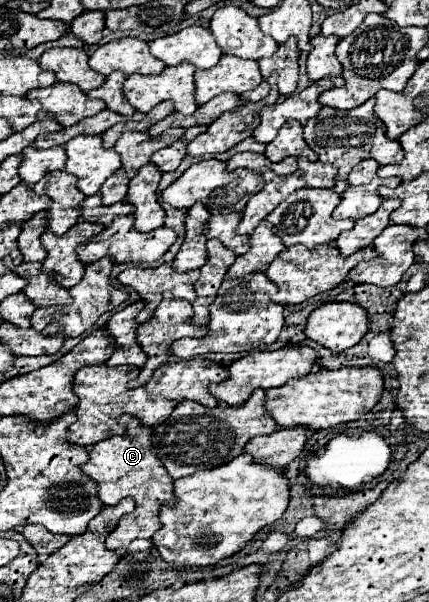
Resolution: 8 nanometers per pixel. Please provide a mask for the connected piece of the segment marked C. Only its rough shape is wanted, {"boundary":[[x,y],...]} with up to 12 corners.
{"boundary":[[135,426],[91,448],[81,470],[99,500],[135,500],[127,526],[105,546],[119,554],[151,538],[159,512],[175,504],[173,478]]}

